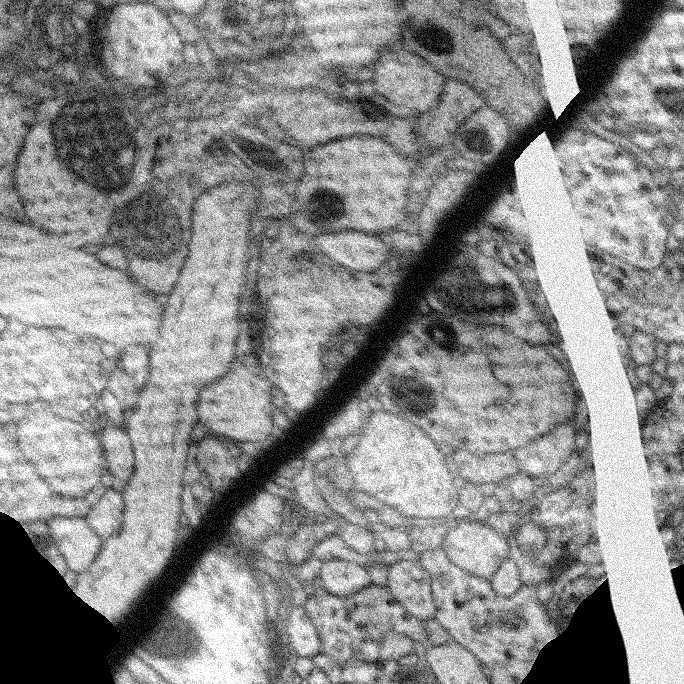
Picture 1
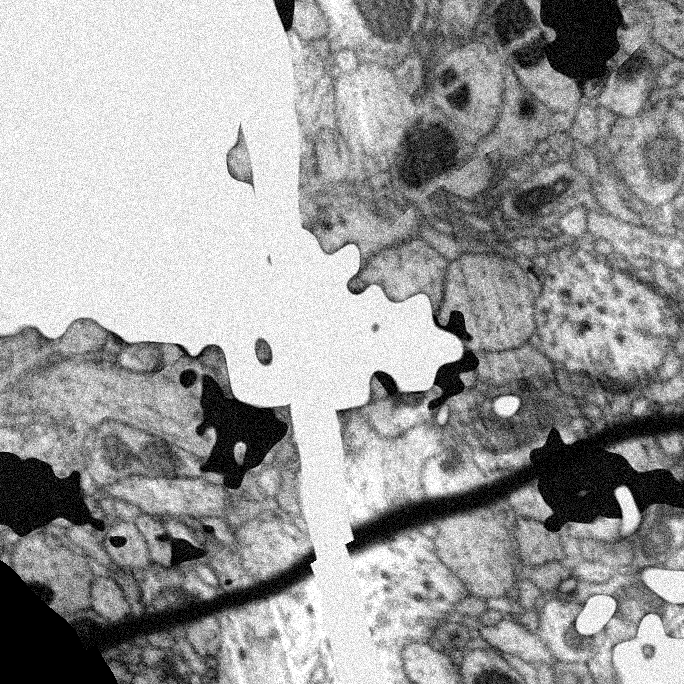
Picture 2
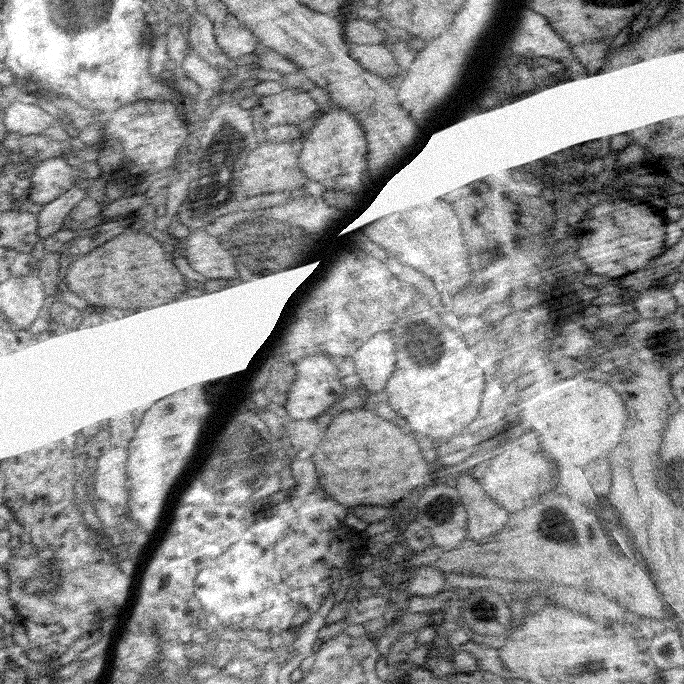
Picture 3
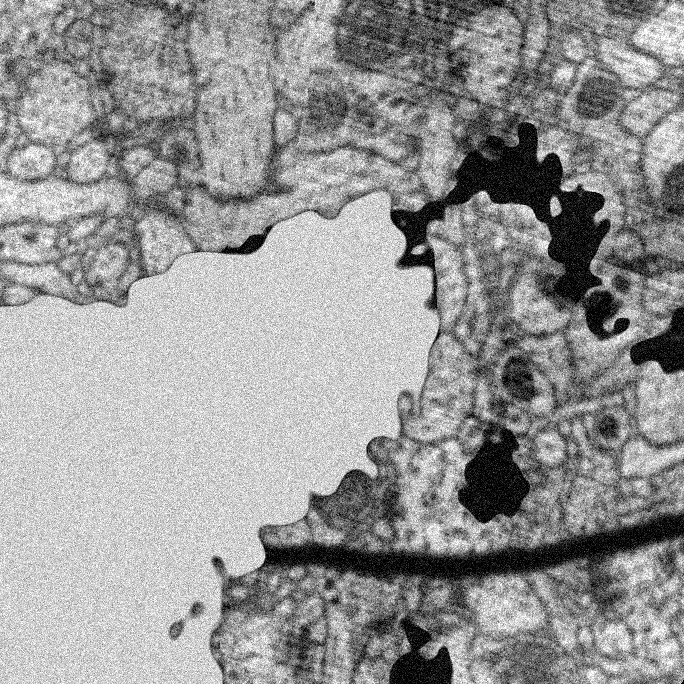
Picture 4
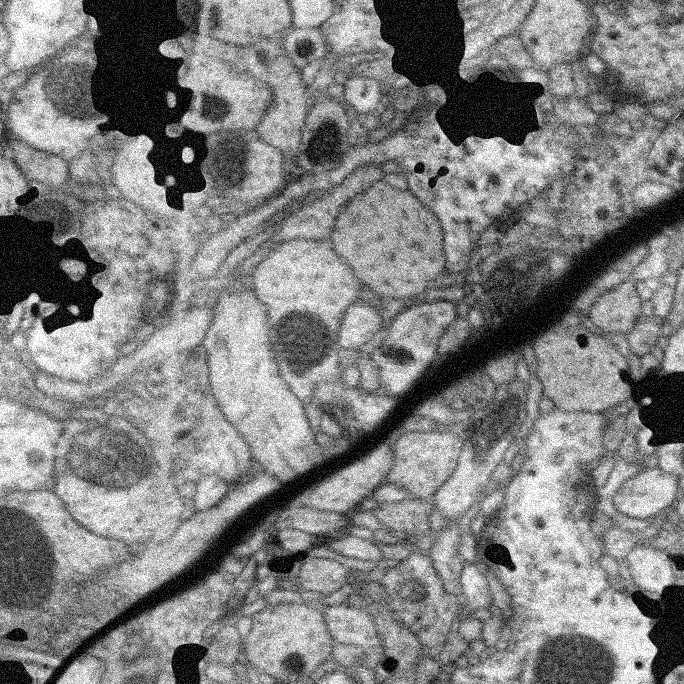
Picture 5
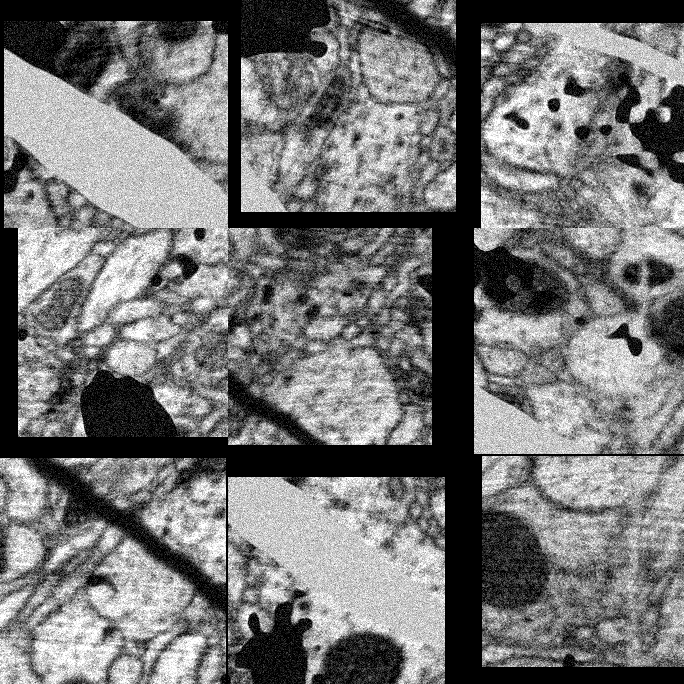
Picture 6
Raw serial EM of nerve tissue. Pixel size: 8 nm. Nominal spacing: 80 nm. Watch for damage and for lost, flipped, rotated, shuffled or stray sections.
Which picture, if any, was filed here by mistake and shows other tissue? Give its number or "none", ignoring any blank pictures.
none

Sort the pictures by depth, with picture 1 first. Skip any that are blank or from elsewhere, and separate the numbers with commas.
1, 3, 4, 5, 6, 2

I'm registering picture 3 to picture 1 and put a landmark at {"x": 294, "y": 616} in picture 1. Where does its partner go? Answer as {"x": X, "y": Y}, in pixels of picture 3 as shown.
{"x": 55, "y": 118}

